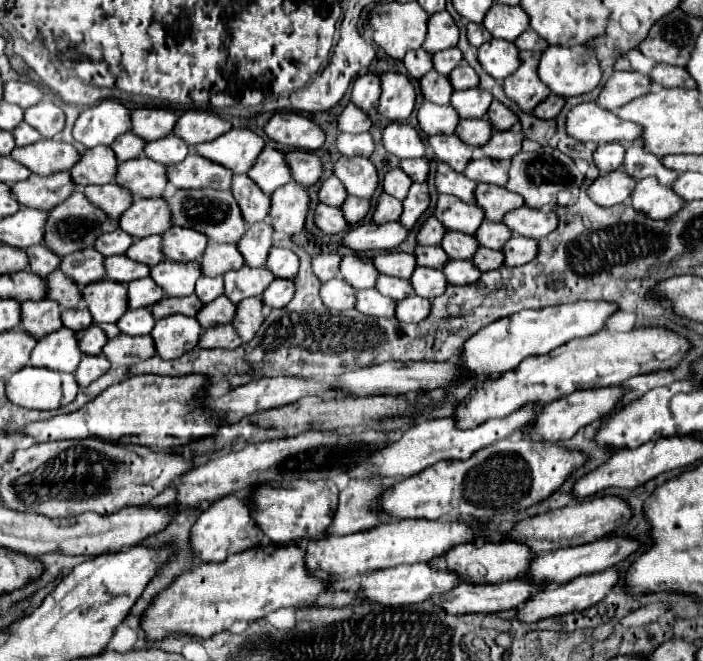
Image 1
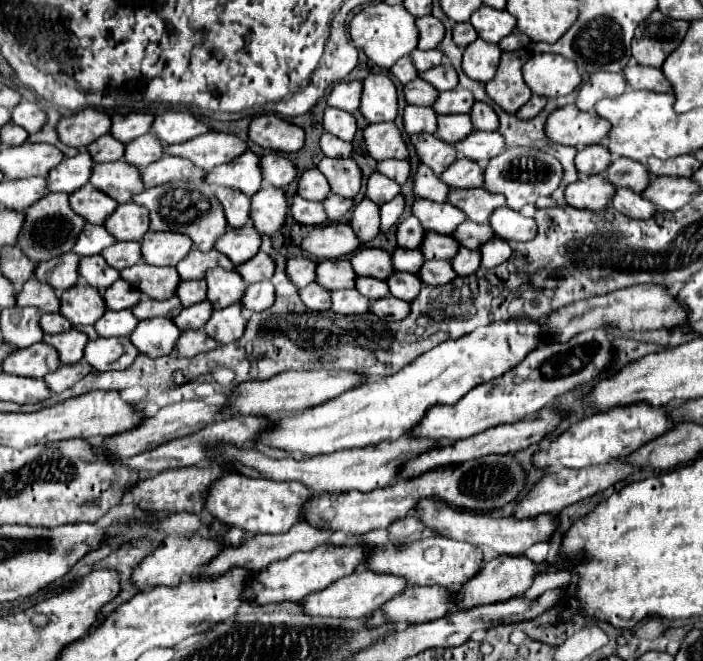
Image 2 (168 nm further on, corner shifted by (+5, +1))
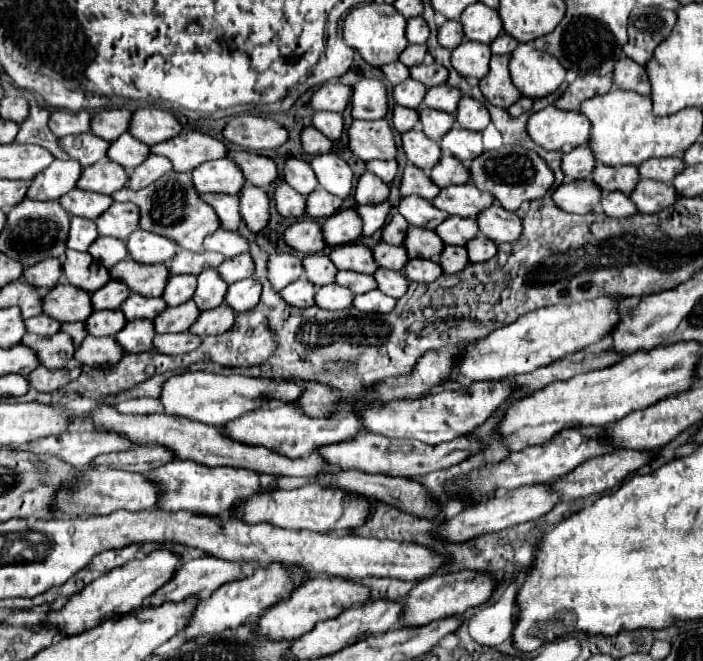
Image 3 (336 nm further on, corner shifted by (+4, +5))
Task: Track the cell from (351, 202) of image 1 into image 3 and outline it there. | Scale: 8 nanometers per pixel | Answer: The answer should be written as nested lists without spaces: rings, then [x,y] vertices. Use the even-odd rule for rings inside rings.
[[[318,187],[306,197],[306,215],[312,219],[330,217],[340,209],[340,205],[342,205],[342,199],[338,199],[336,195],[330,195],[328,191]]]

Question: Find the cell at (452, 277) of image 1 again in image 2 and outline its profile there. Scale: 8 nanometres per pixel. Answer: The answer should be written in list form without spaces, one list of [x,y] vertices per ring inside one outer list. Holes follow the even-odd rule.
[[[425,261],[421,267],[421,281],[427,285],[445,285],[457,277],[451,261]]]

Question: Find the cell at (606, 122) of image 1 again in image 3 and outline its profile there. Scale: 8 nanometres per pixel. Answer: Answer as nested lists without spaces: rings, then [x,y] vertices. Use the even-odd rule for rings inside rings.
[[[550,105],[530,115],[526,133],[534,143],[548,151],[568,153],[574,147],[588,143],[590,121],[580,111],[562,111]]]

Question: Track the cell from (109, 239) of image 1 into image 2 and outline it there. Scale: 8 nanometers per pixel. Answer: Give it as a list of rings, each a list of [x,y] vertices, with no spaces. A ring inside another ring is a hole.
[[[87,223],[73,247],[73,251],[81,257],[87,257],[87,255],[97,255],[101,253],[103,249],[111,247],[111,243],[117,243],[113,239],[113,235],[103,227],[103,225],[91,225]]]

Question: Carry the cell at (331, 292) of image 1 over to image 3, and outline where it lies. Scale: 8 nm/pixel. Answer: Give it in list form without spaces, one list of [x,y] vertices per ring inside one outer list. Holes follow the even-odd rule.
[[[296,279],[288,287],[284,287],[278,295],[292,307],[312,307],[314,305],[314,293],[316,287],[306,279]]]

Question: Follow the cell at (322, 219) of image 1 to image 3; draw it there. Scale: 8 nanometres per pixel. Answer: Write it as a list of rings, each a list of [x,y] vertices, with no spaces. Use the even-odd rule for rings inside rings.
[[[280,181],[276,191],[274,191],[274,203],[276,209],[282,217],[306,217],[304,209],[306,209],[306,199],[296,193],[292,187],[288,187],[288,183]]]

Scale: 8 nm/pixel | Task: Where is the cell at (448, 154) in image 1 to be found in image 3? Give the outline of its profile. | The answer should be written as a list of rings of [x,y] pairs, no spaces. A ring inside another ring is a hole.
[[[412,129],[402,133],[402,149],[406,159],[428,173],[440,159],[440,147],[436,141],[428,139],[420,129]]]

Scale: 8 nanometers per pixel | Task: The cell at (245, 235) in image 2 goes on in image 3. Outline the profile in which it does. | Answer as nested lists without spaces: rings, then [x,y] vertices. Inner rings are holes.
[[[218,229],[204,239],[204,249],[206,251],[222,253],[226,259],[236,257],[240,253],[246,253],[248,247],[250,245],[242,235],[238,235],[236,231],[226,231],[226,229]]]

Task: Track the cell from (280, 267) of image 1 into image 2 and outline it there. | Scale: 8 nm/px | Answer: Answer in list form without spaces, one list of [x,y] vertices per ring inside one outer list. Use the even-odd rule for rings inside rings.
[[[259,251],[253,259],[249,259],[247,263],[243,263],[241,267],[237,267],[237,271],[245,279],[245,283],[269,281],[273,277],[273,271],[275,271],[275,261],[273,261],[271,255]]]

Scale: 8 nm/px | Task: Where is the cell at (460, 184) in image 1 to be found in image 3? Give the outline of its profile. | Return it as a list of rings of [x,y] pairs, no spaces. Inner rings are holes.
[[[406,165],[404,173],[402,173],[402,181],[400,181],[400,195],[408,197],[408,195],[418,195],[422,199],[434,199],[434,195],[438,195],[438,187],[434,187],[434,183],[430,183],[428,175],[414,167],[414,165]]]

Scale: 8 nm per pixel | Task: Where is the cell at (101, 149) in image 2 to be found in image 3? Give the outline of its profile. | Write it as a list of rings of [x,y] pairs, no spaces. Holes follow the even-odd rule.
[[[92,133],[66,135],[66,137],[58,139],[58,145],[72,159],[76,159],[82,167],[88,167],[88,165],[104,159],[106,157],[106,149],[110,147],[110,143],[106,143],[104,139],[98,139]]]

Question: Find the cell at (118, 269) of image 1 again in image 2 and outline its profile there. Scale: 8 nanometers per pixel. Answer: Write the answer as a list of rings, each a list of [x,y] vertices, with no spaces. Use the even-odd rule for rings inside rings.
[[[101,255],[81,257],[79,275],[81,275],[81,279],[85,283],[97,287],[99,291],[105,291],[111,283],[115,283],[117,279],[121,279],[119,271],[115,267],[109,267],[109,263],[105,263],[105,259]]]

